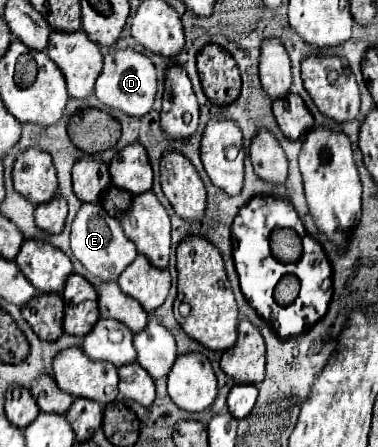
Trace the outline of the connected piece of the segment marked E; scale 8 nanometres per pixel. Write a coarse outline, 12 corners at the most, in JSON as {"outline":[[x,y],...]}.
{"outline":[[82,204],[72,254],[100,280],[136,258],[118,220]]}

